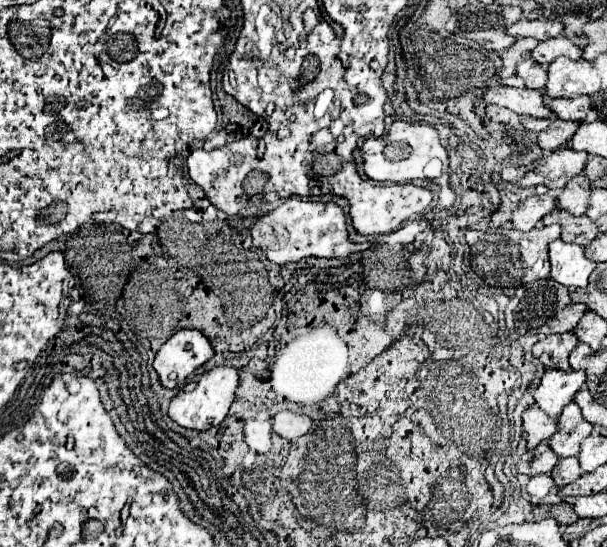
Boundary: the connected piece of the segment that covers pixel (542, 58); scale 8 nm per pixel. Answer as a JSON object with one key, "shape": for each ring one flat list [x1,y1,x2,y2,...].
{"shape":[[558,36,558,38,550,38,546,42,540,42,532,50,532,58,538,64,542,64,542,66,548,66,558,56,566,56,570,60,580,60,582,58,582,50,578,46,574,46,574,44,570,44,570,40,566,40,564,36]]}

